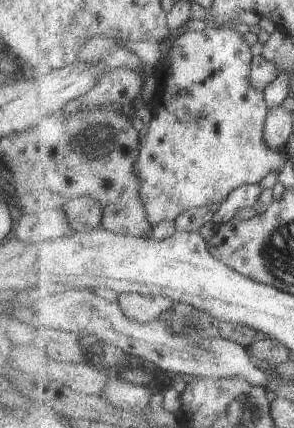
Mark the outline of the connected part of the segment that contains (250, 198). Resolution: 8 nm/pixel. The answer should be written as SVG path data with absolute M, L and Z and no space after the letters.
M244 184L238 186L226 199L221 203L219 209L215 212L213 221L215 224L223 224L230 221L240 209L244 207L256 207L263 187L261 184Z

